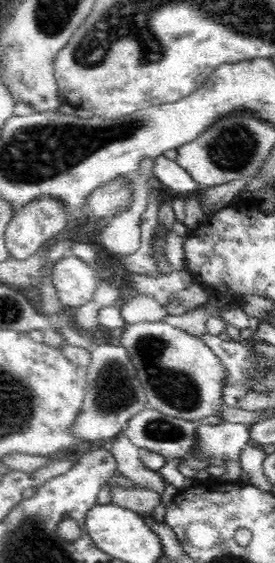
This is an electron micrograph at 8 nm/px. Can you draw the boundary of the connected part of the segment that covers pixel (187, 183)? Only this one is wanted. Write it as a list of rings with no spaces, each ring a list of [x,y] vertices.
[[[164,155],[154,158],[153,167],[156,179],[163,183],[164,187],[172,189],[174,193],[188,194],[191,191],[202,191],[199,183],[196,183],[185,169]]]

